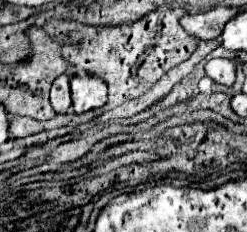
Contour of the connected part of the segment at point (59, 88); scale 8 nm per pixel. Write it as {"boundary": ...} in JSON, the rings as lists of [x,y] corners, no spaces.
{"boundary":[[[61,74],[51,86],[51,104],[55,112],[69,112],[71,108],[71,92],[69,92],[69,76]]]}

